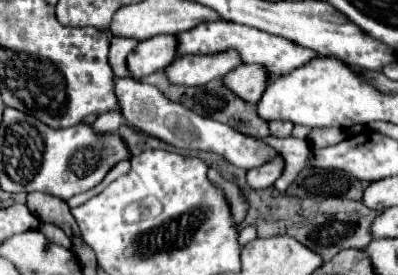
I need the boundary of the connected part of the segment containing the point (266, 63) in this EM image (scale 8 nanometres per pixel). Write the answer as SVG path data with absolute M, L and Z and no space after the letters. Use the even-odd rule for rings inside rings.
M229 20L201 22L201 24L197 24L191 30L175 34L175 38L177 38L177 54L175 54L175 58L187 56L187 54L219 54L223 50L235 48L245 64L257 64L257 66L267 70L267 74L269 74L267 84L271 84L277 76L289 74L295 68L301 68L307 62L319 58L319 54L315 50L303 48L303 46L299 46L299 44L287 40L287 38L281 38L281 36L275 36L275 34L267 34L267 32L263 32L259 28L251 28L251 26L229 22Z

